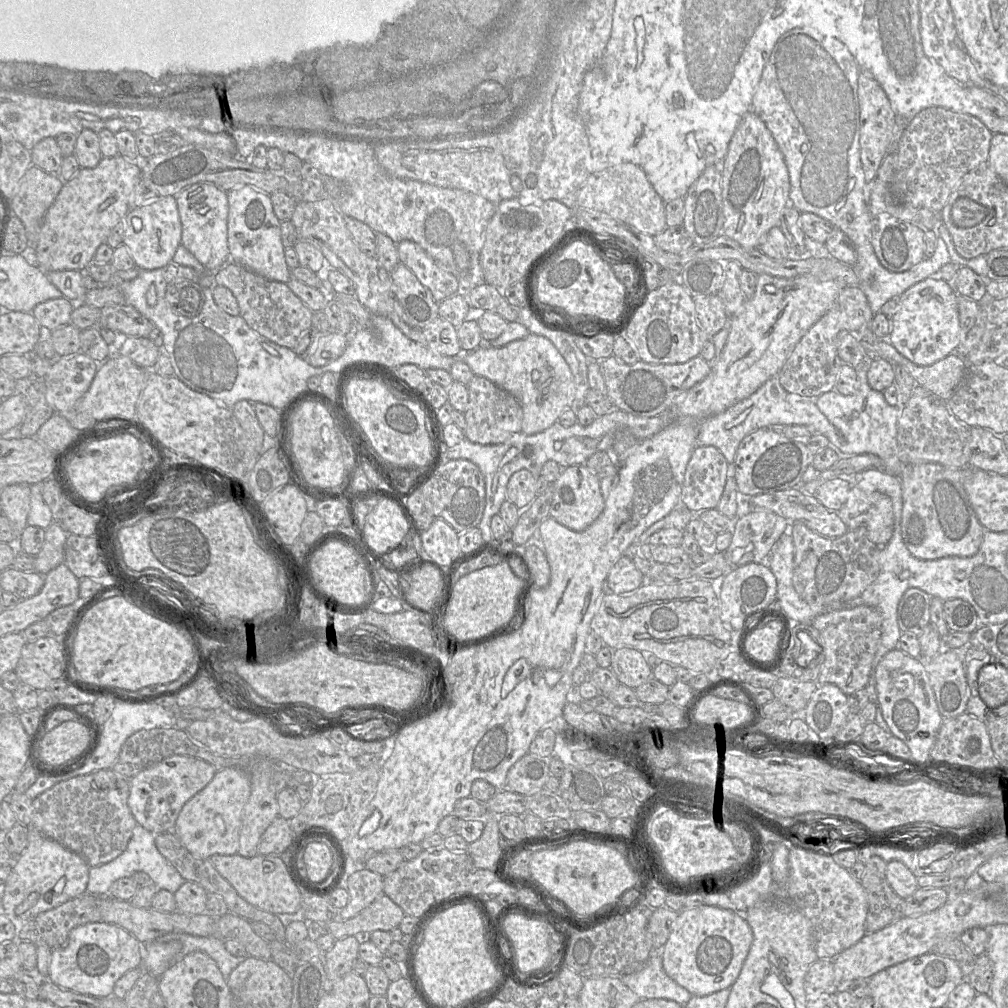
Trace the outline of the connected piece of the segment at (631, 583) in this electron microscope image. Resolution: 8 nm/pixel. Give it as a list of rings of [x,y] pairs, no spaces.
[[[623,555],[611,568],[607,580],[613,593],[629,594],[645,583],[645,576],[631,558]]]

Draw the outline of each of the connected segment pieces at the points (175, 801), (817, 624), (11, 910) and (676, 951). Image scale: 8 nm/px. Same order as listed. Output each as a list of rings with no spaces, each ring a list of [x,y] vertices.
[[[173,755],[148,766],[129,779],[128,806],[138,824],[152,834],[172,832],[184,804],[214,777],[216,769],[203,759]]]
[[[858,605],[820,614],[811,625],[819,631],[826,648],[826,660],[816,681],[818,685],[834,684],[846,695],[865,688],[882,634],[881,612],[876,607]]]
[[[28,827],[28,845],[12,863],[11,873],[1,887],[2,913],[21,925],[87,892],[90,866],[76,853]]]
[[[703,904],[679,912],[660,956],[671,979],[693,996],[705,996],[733,985],[752,941],[753,932],[743,914]]]

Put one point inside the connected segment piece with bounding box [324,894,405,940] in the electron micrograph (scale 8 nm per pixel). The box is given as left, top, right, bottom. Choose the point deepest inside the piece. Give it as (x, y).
(383, 914)

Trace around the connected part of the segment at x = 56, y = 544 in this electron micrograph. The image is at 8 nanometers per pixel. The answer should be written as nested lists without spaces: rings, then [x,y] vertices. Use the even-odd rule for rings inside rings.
[[[55,521],[45,529],[42,549],[35,556],[36,572],[46,575],[49,571],[64,562],[65,543],[68,534],[64,527]]]

